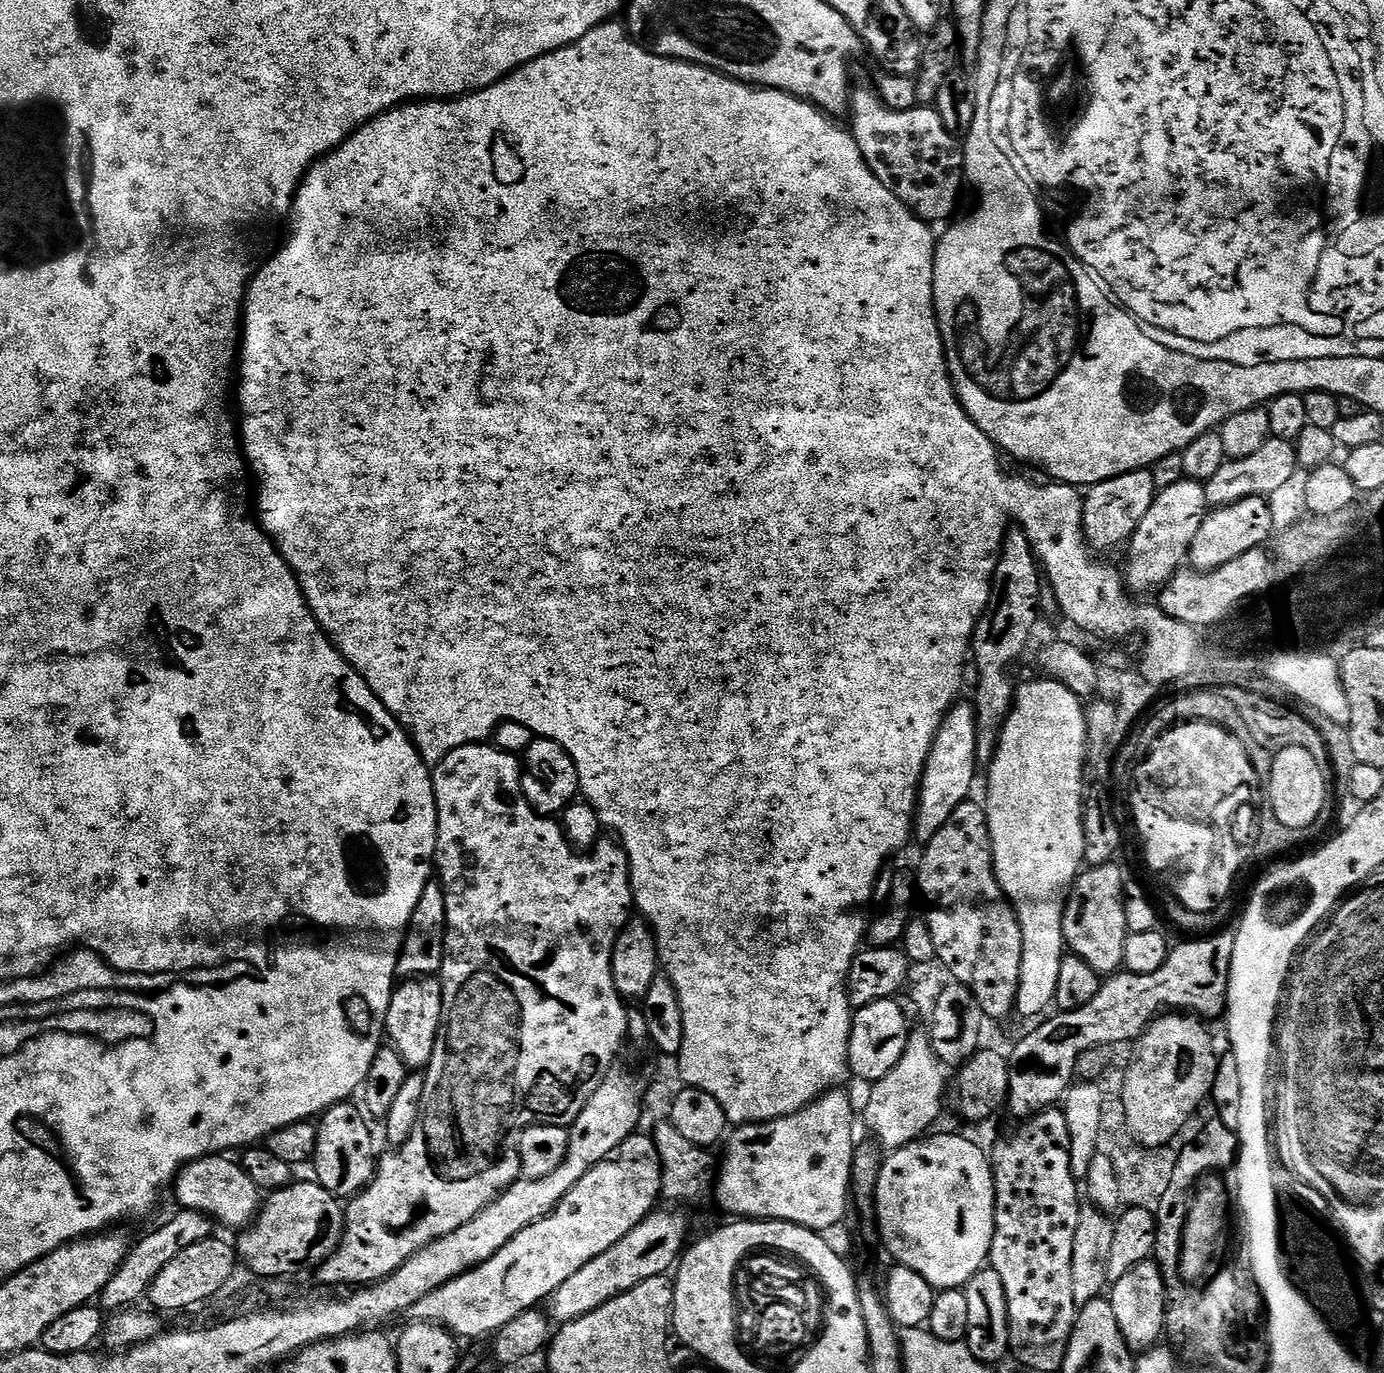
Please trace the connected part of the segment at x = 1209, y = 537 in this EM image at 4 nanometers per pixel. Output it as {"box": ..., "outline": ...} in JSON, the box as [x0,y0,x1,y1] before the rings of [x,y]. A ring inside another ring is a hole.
{"box":[1188,496,1274,570],"outline":[[[1251,496],[1228,504],[1225,508],[1212,508],[1204,517],[1202,526],[1188,552],[1191,567],[1196,570],[1215,570],[1224,563],[1246,555],[1248,551],[1267,545],[1268,535],[1273,535],[1274,518],[1269,501],[1262,496]]]}

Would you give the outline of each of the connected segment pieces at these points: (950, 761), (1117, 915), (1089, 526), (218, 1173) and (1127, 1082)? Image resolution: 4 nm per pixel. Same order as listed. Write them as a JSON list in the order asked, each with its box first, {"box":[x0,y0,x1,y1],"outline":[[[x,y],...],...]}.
[{"box":[914,703,978,841],"outline":[[[964,703],[953,704],[928,755],[928,765],[924,768],[920,799],[914,817],[914,836],[917,841],[932,840],[934,834],[938,834],[938,830],[942,830],[946,822],[950,822],[950,814],[954,814],[954,810],[958,810],[958,806],[962,806],[973,795],[972,783],[976,780],[976,768],[978,769],[978,728],[975,707],[971,703]]]},{"box":[1064,862,1130,974],"outline":[[[1113,862],[1110,864],[1103,864],[1097,868],[1088,866],[1081,871],[1080,875],[1076,877],[1076,883],[1072,886],[1072,891],[1068,893],[1067,901],[1064,905],[1064,943],[1070,949],[1071,955],[1080,956],[1090,965],[1090,967],[1101,974],[1115,974],[1124,968],[1124,955],[1126,954],[1126,942],[1130,935],[1128,926],[1126,924],[1126,906],[1124,905],[1124,882],[1126,873],[1119,868],[1119,863]]]},{"box":[1083,470,1158,550],"outline":[[[1148,470],[1127,472],[1118,478],[1101,479],[1099,483],[1083,497],[1085,537],[1096,550],[1127,545],[1156,497],[1158,489],[1152,473]]]},{"box":[176,1154,262,1224],"outline":[[[209,1154],[197,1160],[190,1160],[176,1174],[177,1205],[181,1209],[192,1209],[221,1220],[224,1224],[252,1223],[262,1203],[262,1189],[244,1173],[243,1167],[224,1154]]]},{"box":[1122,1014,1216,1148],"outline":[[[1164,1014],[1153,1020],[1140,1039],[1135,1041],[1136,1053],[1128,1064],[1128,1073],[1124,1072],[1122,1076],[1122,1117],[1132,1131],[1129,1132],[1131,1139],[1137,1144],[1151,1148],[1171,1145],[1172,1139],[1187,1126],[1188,1119],[1201,1111],[1197,1101],[1207,1101],[1211,1097],[1212,1083],[1216,1080],[1216,1048],[1207,1030],[1199,1023],[1203,1024],[1188,1014]]]}]

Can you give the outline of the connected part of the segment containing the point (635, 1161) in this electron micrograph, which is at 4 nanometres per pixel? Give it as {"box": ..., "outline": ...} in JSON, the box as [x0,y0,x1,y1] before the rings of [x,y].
{"box":[410,1135,662,1338],"outline":[[[651,1135],[626,1138],[616,1153],[598,1162],[550,1214],[526,1226],[522,1234],[514,1234],[502,1250],[477,1268],[426,1294],[410,1309],[411,1319],[441,1324],[457,1338],[489,1337],[518,1314],[543,1305],[543,1300],[545,1303],[566,1278],[578,1274],[586,1262],[610,1250],[614,1242],[622,1242],[657,1207],[656,1199],[661,1196],[662,1166]]]}

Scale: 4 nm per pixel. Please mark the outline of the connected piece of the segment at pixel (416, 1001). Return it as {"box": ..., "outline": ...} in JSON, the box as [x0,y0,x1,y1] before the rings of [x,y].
{"box":[384,976,444,1070],"outline":[[[436,976],[408,978],[393,987],[390,1010],[386,1010],[384,1031],[387,1043],[398,1050],[402,1062],[410,1070],[427,1069],[428,1063],[434,1058],[443,1009],[444,986]]]}

